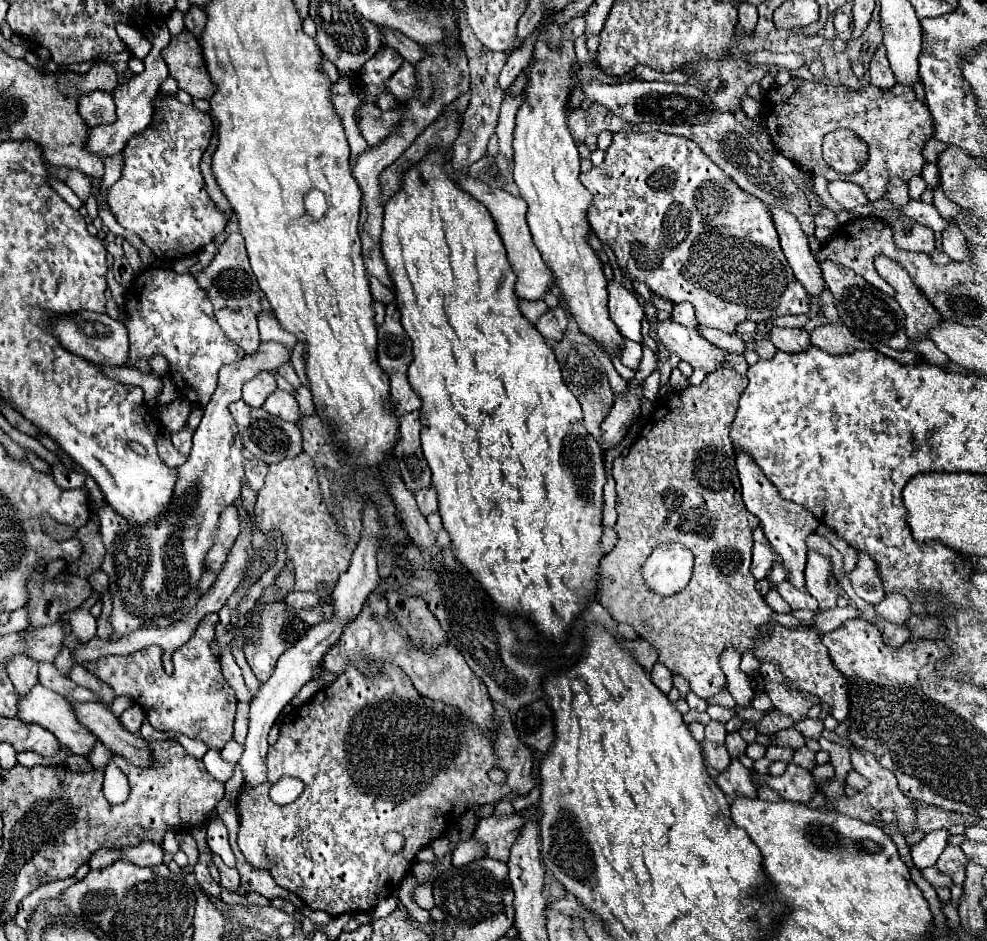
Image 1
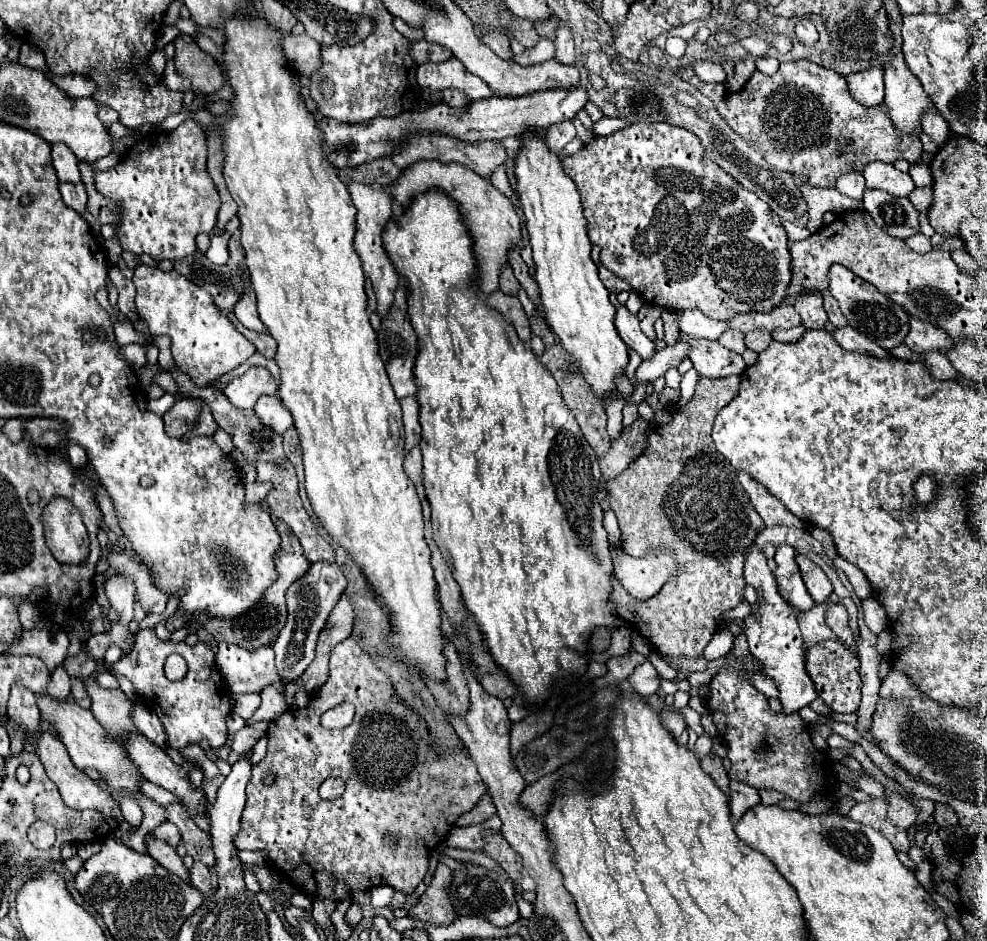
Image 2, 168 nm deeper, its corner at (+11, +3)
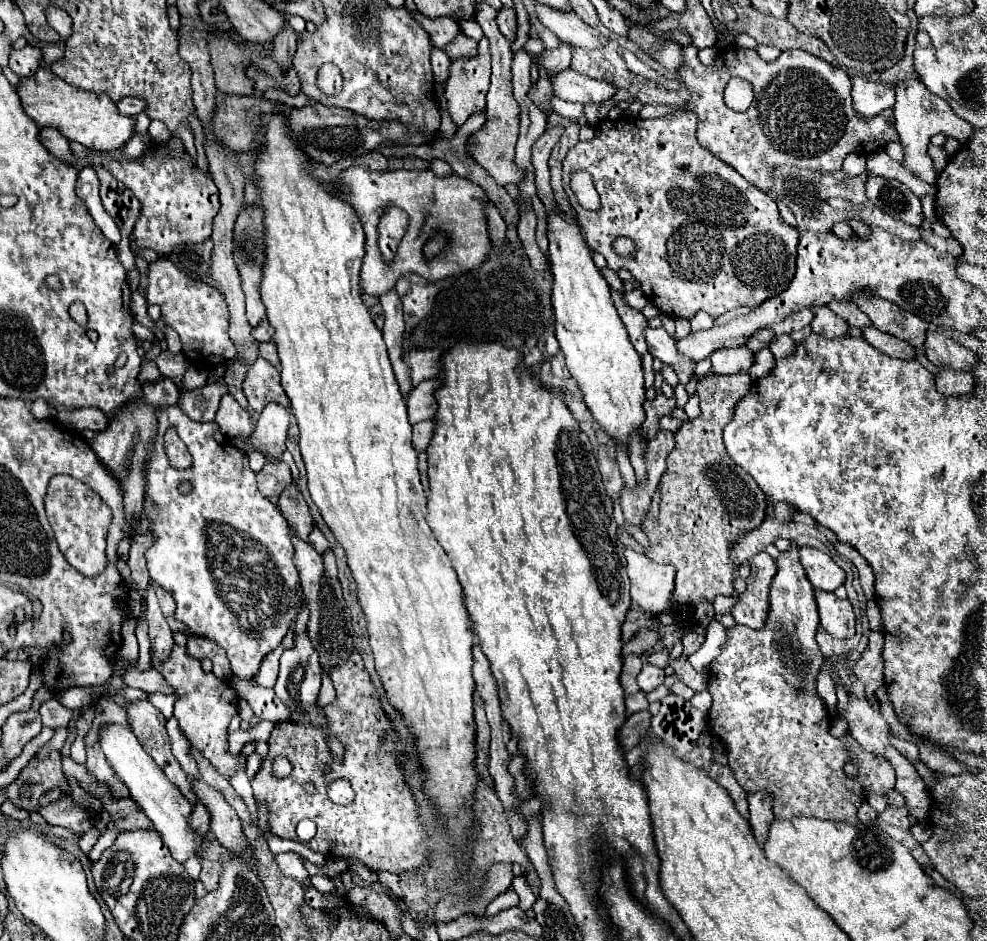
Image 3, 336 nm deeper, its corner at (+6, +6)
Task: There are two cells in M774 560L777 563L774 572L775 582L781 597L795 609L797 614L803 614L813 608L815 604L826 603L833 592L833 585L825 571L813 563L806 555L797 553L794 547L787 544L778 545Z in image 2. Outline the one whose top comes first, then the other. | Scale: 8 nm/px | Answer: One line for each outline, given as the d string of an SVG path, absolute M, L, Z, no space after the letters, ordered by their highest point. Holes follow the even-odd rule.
M787 544L778 545L774 560L777 563L774 572L775 582L781 597L795 609L797 614L803 614L815 606L815 601L809 595L805 582L801 578L796 562L797 551Z
M796 554L796 562L800 570L801 578L815 604L826 603L833 592L833 585L825 571L813 563L806 555Z

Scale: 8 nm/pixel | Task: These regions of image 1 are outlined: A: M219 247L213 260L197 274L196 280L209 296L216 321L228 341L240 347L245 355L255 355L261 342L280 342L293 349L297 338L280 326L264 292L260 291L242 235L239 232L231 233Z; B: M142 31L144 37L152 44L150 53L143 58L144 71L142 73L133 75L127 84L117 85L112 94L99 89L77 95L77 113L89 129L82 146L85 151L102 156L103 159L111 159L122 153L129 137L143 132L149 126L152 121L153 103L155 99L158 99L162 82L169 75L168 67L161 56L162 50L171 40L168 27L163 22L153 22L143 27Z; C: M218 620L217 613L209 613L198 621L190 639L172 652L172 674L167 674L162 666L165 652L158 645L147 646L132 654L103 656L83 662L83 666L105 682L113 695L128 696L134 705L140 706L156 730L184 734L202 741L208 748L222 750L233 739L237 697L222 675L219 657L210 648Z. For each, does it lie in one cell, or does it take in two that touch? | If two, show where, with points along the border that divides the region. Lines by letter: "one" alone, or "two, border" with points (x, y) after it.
A: two, border (270, 311), (263, 310), (256, 318), (258, 336), (261, 341)
B: two, border (112, 94), (115, 105), (114, 119), (109, 123), (101, 123), (89, 129)
C: one

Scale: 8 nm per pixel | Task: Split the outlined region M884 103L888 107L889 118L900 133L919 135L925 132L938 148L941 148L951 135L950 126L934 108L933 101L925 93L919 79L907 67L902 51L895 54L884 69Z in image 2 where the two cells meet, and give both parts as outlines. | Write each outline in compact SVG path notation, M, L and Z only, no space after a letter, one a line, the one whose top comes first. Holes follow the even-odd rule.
M902 51L884 69L884 103L897 131L913 135L923 132L925 113L934 108L921 82L907 67Z
M935 108L925 113L924 120L922 120L922 127L923 132L927 133L933 139L938 148L941 148L951 135L950 126L948 126L945 119L941 117L941 114Z

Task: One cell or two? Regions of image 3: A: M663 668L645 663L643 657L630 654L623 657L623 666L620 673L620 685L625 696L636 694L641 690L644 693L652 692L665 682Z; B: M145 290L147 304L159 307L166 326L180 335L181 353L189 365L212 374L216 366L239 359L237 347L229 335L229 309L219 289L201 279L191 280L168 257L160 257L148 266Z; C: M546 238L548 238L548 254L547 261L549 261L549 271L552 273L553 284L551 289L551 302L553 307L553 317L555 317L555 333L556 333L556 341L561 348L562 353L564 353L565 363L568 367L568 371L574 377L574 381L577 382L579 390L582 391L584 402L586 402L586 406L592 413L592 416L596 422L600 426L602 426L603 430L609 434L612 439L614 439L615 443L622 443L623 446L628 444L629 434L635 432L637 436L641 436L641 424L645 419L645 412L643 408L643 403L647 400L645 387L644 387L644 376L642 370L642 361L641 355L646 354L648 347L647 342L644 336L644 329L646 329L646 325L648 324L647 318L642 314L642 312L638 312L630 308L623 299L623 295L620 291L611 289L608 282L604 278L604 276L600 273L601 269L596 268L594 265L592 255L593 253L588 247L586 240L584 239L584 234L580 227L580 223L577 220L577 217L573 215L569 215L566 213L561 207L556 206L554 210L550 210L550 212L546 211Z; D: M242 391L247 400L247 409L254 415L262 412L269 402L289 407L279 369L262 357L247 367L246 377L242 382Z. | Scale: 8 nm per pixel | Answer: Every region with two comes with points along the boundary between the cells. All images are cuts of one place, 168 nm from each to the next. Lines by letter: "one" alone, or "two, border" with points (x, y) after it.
A: two, border (644, 662), (636, 676), (636, 683), (641, 689)
B: one
C: two, border (611, 289), (610, 293), (613, 304), (628, 335), (629, 342), (640, 355)
D: one

